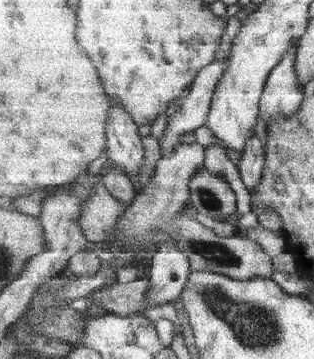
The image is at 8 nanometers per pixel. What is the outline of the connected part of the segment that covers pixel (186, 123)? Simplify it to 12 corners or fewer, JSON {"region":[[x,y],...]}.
{"region":[[231,62],[198,72],[170,115],[160,158],[174,155],[182,135],[207,126],[212,97]]}

